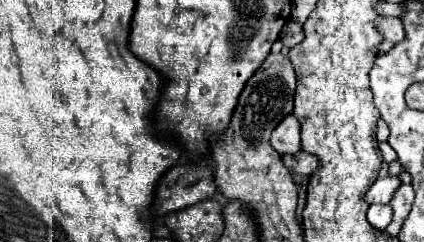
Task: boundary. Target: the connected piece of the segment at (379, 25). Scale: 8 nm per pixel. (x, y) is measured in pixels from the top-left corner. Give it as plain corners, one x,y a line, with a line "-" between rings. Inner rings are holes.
380,16
376,21
376,28
387,41
397,44
405,39
405,28
400,18

